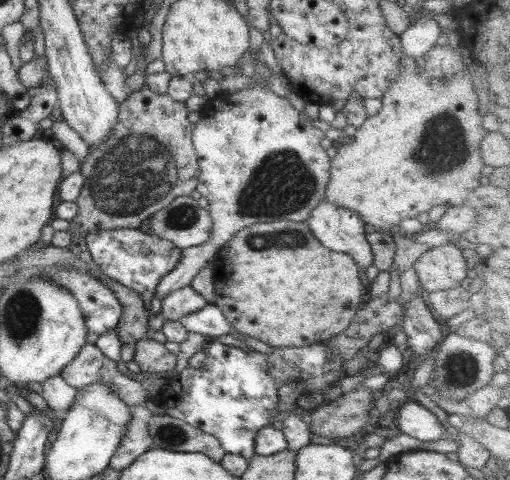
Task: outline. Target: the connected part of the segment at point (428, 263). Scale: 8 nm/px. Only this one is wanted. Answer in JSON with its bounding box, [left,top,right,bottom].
[413,243,471,294]

